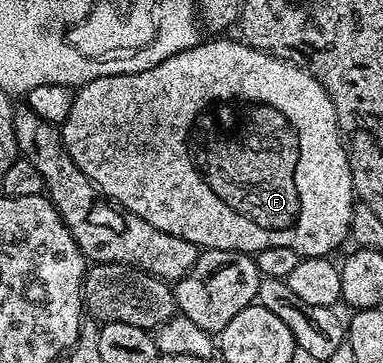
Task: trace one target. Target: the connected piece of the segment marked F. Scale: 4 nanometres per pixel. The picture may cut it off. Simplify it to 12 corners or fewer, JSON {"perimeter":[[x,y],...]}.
{"perimeter":[[214,37],[74,91],[107,199],[199,249],[330,257],[332,97]]}

